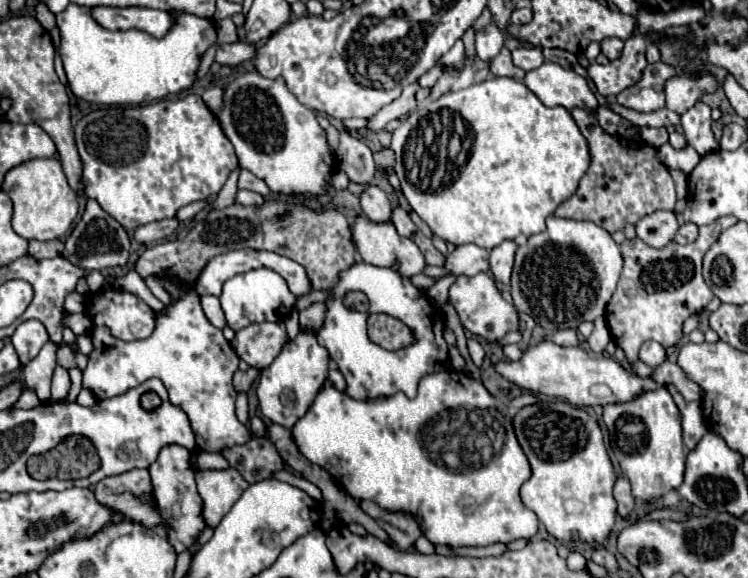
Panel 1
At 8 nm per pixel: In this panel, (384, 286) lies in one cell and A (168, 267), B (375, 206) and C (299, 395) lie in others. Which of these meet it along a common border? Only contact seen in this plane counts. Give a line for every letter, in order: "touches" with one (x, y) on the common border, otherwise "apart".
A: touches (342, 271)
B: apart
C: touches (323, 347)

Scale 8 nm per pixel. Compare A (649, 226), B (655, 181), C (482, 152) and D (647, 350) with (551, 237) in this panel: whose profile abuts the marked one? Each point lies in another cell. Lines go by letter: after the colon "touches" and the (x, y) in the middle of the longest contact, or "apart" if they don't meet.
A: apart
B: touches (584, 220)
C: touches (543, 229)
D: apart

